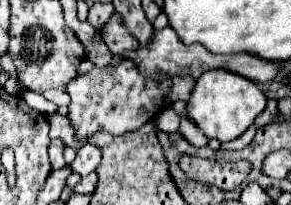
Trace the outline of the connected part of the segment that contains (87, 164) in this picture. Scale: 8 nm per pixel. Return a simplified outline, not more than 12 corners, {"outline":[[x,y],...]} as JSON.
{"outline":[[91,144],[77,150],[69,164],[79,176],[95,172],[99,166],[99,150]]}

